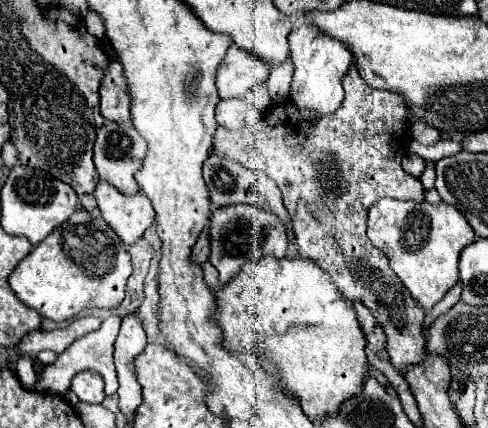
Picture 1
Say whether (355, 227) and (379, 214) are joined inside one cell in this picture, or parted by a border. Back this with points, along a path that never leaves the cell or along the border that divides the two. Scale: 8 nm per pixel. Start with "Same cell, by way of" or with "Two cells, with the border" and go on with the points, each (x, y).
Two cells, with the border (403, 200), (383, 198), (371, 206), (368, 213), (368, 222), (366, 223), (366, 233), (372, 240), (373, 246), (377, 247)

